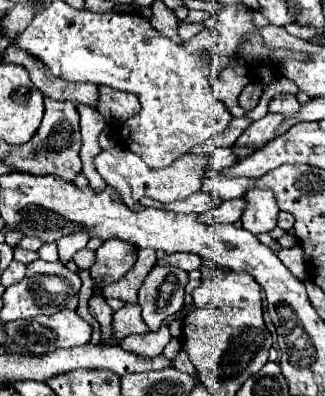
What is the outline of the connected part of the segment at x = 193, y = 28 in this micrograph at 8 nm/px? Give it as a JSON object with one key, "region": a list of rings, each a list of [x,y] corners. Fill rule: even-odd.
{"region":[[[180,23],[180,27],[178,27],[178,35],[180,35],[184,41],[188,41],[188,39],[196,37],[202,29],[204,29],[204,27],[202,27],[200,23],[196,23],[196,25],[190,25],[190,23]]]}

